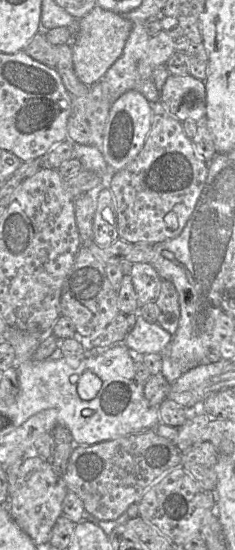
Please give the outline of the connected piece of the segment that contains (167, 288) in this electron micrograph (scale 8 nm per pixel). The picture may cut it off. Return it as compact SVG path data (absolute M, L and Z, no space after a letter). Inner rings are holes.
M162 280L155 303L158 307L157 323L174 335L179 324L179 295L175 285L169 280Z

